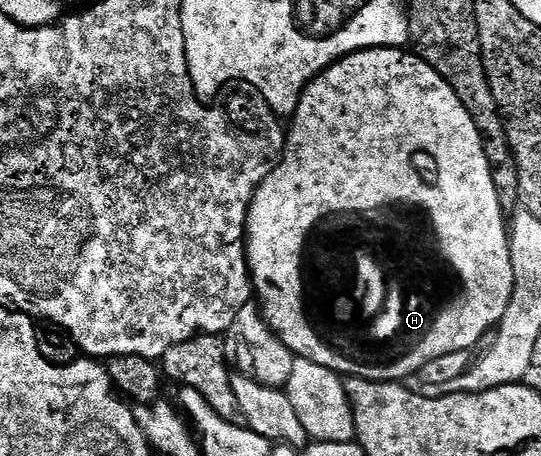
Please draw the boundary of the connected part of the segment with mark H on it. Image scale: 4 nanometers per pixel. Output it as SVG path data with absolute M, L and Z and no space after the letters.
M377 46L374 50L357 50L354 54L347 54L344 58L339 58L333 62L327 70L323 70L317 78L312 79L304 87L304 95L300 97L300 103L296 113L291 115L292 130L287 131L282 157L269 169L268 175L260 181L256 188L256 195L252 197L252 203L248 205L248 224L246 227L246 253L248 255L248 273L252 279L252 288L255 297L258 299L260 311L264 313L264 319L268 326L276 333L278 340L290 348L290 352L297 358L305 358L314 364L322 364L322 368L330 368L335 374L345 377L364 378L374 382L394 382L397 380L408 380L411 376L419 375L423 366L430 364L430 360L438 360L438 356L446 356L446 352L471 351L472 346L476 346L484 338L484 333L499 326L506 308L510 304L510 296L514 292L514 268L510 260L510 237L509 227L506 225L506 215L499 206L498 192L495 191L494 177L491 175L490 164L486 160L484 145L480 139L478 128L474 120L470 120L470 112L458 100L454 88L430 68L415 53L404 48L389 48Z

